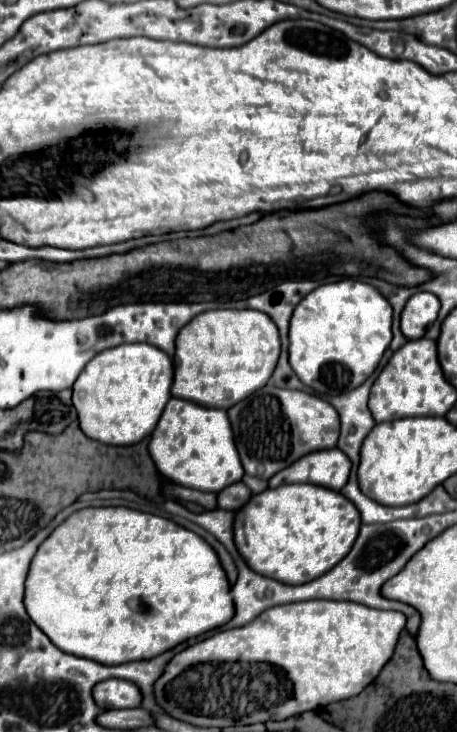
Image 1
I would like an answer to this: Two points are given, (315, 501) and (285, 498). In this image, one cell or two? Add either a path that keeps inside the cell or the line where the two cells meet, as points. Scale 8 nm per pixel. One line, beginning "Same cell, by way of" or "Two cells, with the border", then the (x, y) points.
Same cell, by way of (300, 490)

